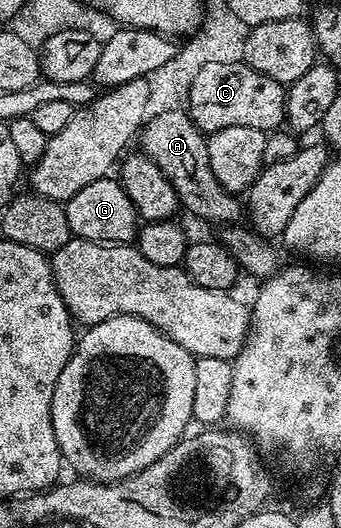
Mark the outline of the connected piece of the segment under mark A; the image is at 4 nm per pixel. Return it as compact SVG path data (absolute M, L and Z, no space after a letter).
M169 110L168 113L150 117L143 125L138 137L142 155L147 156L169 178L173 190L179 196L180 205L188 208L195 216L209 220L218 226L231 226L239 215L244 215L245 204L236 193L226 192L209 166L207 136L193 123L190 115L183 110Z

